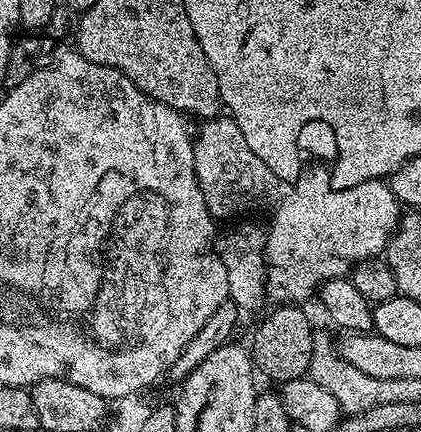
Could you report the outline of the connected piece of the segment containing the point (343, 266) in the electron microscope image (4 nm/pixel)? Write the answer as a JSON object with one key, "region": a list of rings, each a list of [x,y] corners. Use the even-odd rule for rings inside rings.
{"region":[[[380,179],[352,185],[352,189],[336,189],[326,181],[310,183],[307,187],[298,181],[291,187],[294,188],[283,197],[282,204],[270,219],[270,225],[265,228],[265,298],[271,299],[274,305],[305,304],[305,299],[310,294],[313,296],[323,283],[349,276],[365,259],[381,256],[400,218],[398,199],[392,193],[389,182]]]}

